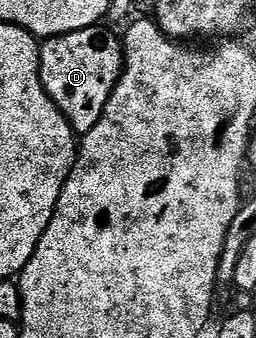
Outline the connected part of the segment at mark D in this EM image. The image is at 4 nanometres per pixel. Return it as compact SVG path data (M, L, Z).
M98 25L95 27L88 27L87 29L79 29L75 33L56 35L55 37L44 40L44 42L41 43L41 80L43 81L43 85L47 89L47 93L51 97L51 101L55 101L55 105L61 110L65 120L72 125L74 132L81 137L84 137L91 129L95 129L95 125L103 117L103 113L107 109L107 101L111 97L111 93L115 89L115 85L121 79L121 70L125 67L125 48L122 40L118 38L118 36L116 39L111 32L104 31L103 28L104 26Z

